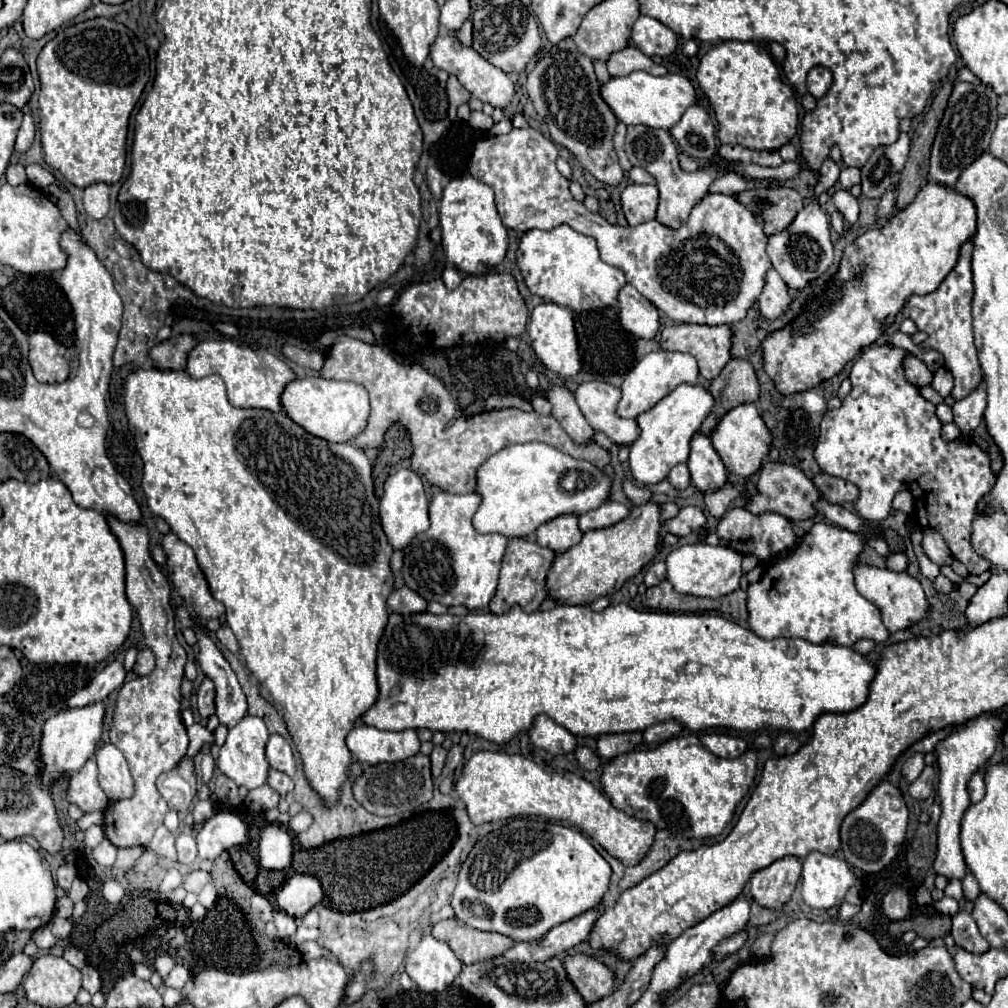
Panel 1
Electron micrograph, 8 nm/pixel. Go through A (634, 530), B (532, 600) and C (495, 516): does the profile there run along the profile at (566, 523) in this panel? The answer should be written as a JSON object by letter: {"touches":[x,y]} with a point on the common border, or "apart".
{"A":{"touches":[571,545]},"B":{"touches":[543,545]},"C":{"touches":[552,518]}}

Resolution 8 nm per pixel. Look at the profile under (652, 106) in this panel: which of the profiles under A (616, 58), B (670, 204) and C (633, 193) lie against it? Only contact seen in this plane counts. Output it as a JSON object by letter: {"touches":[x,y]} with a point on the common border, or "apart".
{"A":{"touches":[640,70]},"B":{"touches":[648,127]},"C":"apart"}

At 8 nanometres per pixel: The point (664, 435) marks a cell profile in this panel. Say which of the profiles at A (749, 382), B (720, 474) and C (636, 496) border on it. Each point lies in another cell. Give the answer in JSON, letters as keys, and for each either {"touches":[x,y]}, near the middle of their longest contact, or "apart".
{"A":{"touches":[711,407]},"B":{"touches":[689,446]},"C":{"touches":[637,484]}}

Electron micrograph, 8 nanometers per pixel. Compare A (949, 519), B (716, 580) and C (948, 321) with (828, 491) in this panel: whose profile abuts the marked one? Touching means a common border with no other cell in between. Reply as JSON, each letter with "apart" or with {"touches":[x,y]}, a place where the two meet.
{"A":{"touches":[846,481]},"B":"apart","C":"apart"}

